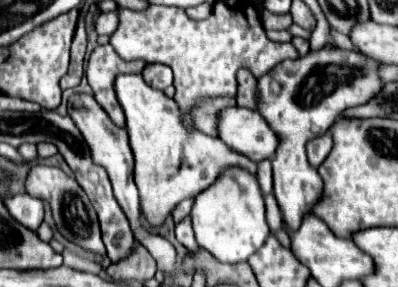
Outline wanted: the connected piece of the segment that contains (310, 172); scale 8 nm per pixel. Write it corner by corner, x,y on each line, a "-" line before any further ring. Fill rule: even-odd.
324,46
322,50
308,52
306,56
298,58
298,60
284,60
272,72
264,74
258,80
260,114
264,118
268,118
268,124
280,136
280,146
276,150
276,156
272,158
274,196
278,200
278,206
282,208
280,212
282,212
282,220
284,220
284,226
288,232
296,232
300,228
304,216
312,214
314,206
322,200
322,194
324,194
322,176
318,174
318,170
314,166
310,166
310,162
306,158
306,142
316,136
322,136
334,124
334,120
340,116
340,112
344,112
344,108
364,104
364,100
368,100
368,96
372,96
372,92
378,92
382,88
382,82
380,82
376,70
378,70
378,62
372,58
366,58
358,52

